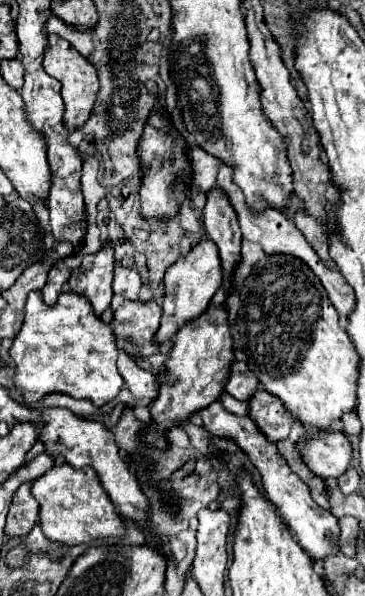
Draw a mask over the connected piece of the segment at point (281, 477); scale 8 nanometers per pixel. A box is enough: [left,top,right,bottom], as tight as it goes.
[195,401,339,559]

